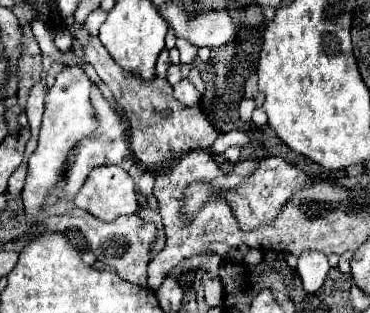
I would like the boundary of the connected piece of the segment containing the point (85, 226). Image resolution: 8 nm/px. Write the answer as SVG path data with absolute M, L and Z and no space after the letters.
M72 209L70 213L48 217L42 223L44 223L44 227L52 232L65 232L73 228L82 231L82 235L86 237L90 249L94 251L96 259L102 265L112 267L122 279L126 279L126 281L130 281L138 287L148 285L146 283L148 281L146 267L148 267L148 261L150 261L150 247L156 239L156 227L152 223L142 221L138 215L120 215L118 219L110 221L110 223L104 223L104 221L96 219L94 215L82 211L82 209Z

